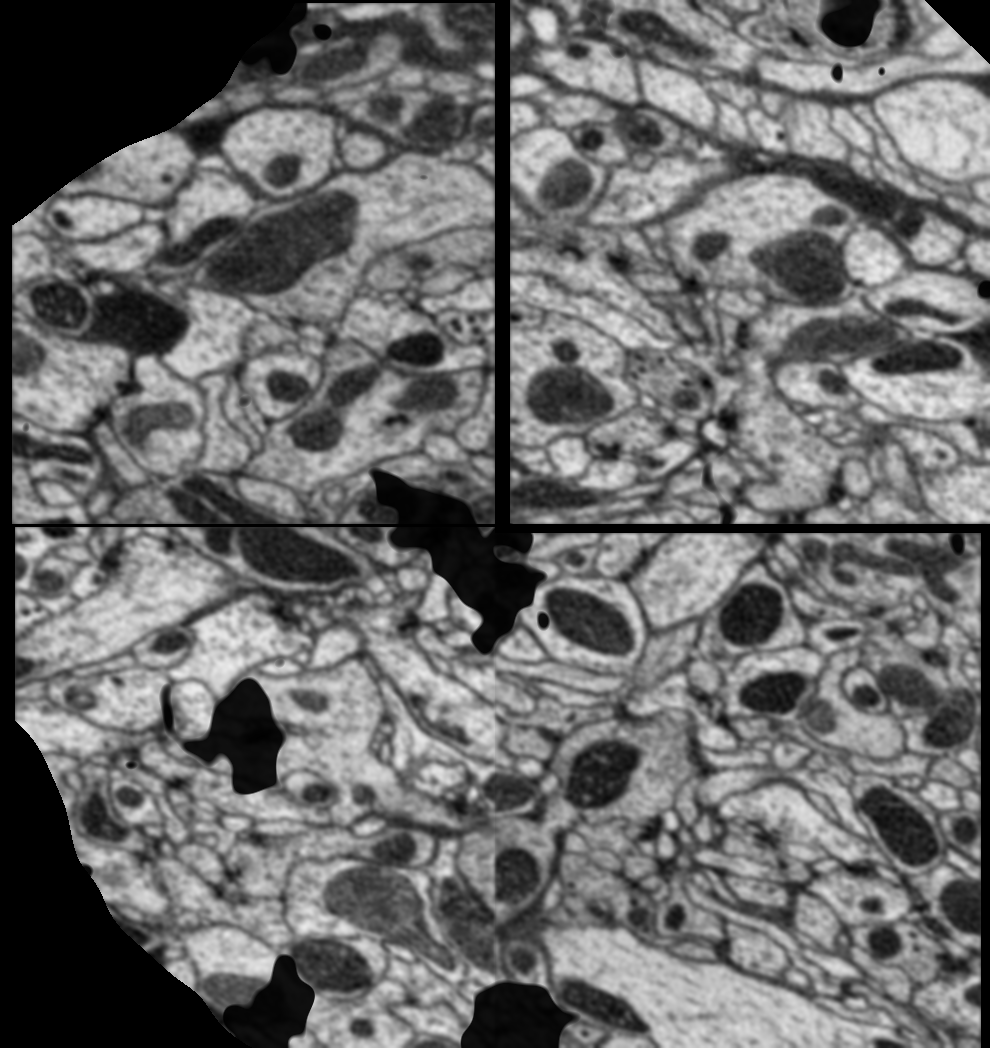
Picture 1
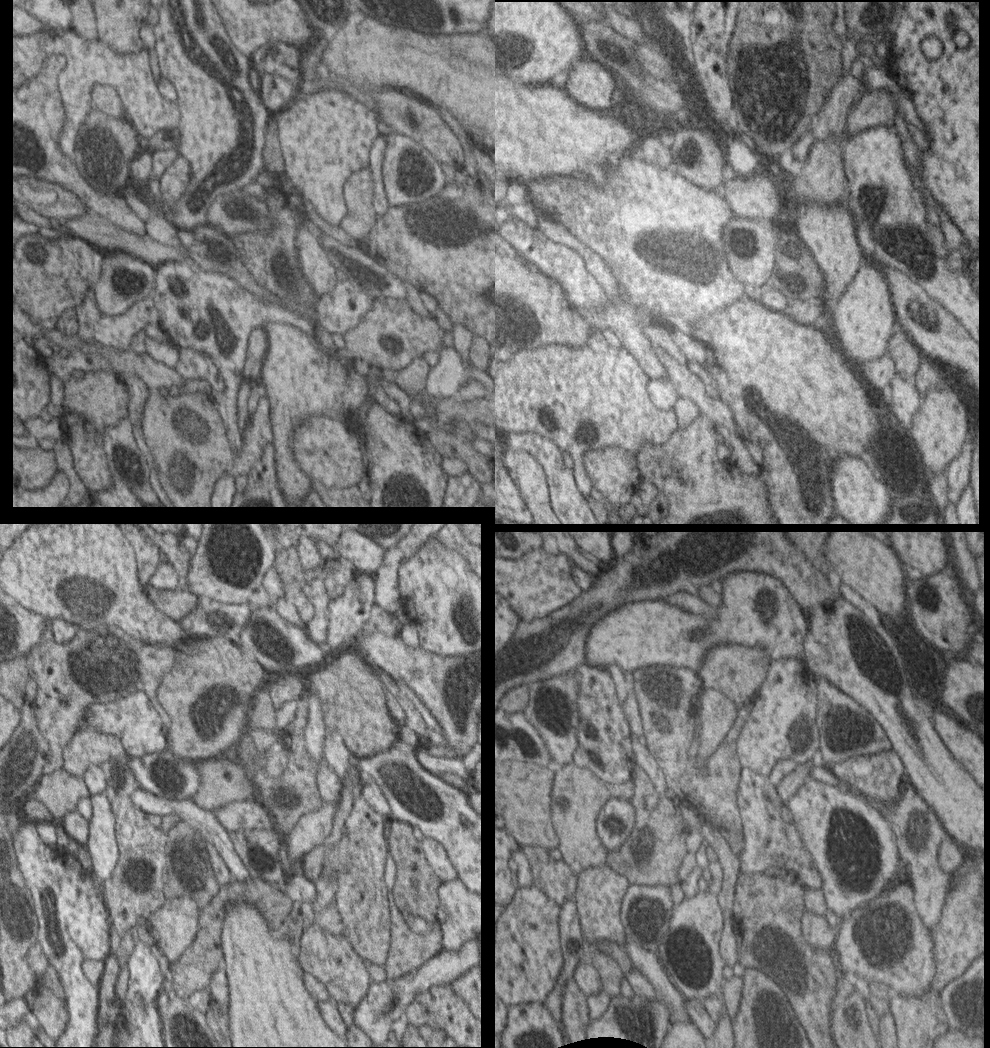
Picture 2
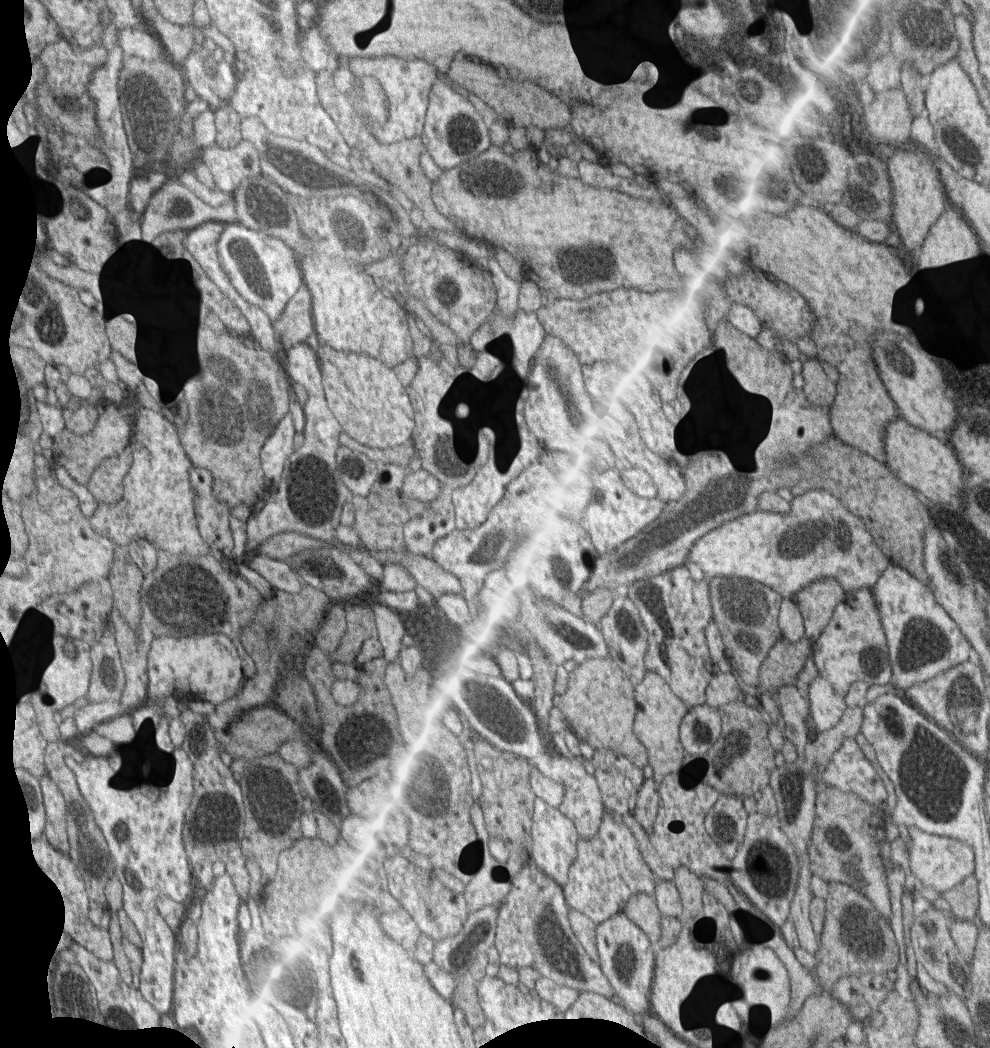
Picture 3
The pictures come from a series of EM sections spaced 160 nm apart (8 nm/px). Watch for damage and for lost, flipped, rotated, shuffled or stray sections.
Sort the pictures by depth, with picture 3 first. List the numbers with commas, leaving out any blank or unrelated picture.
3, 2, 1

